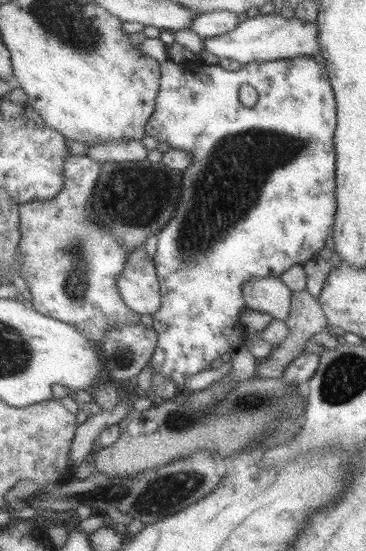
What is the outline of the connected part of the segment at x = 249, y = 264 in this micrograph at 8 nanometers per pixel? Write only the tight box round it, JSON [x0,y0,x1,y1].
[139,38,336,391]

